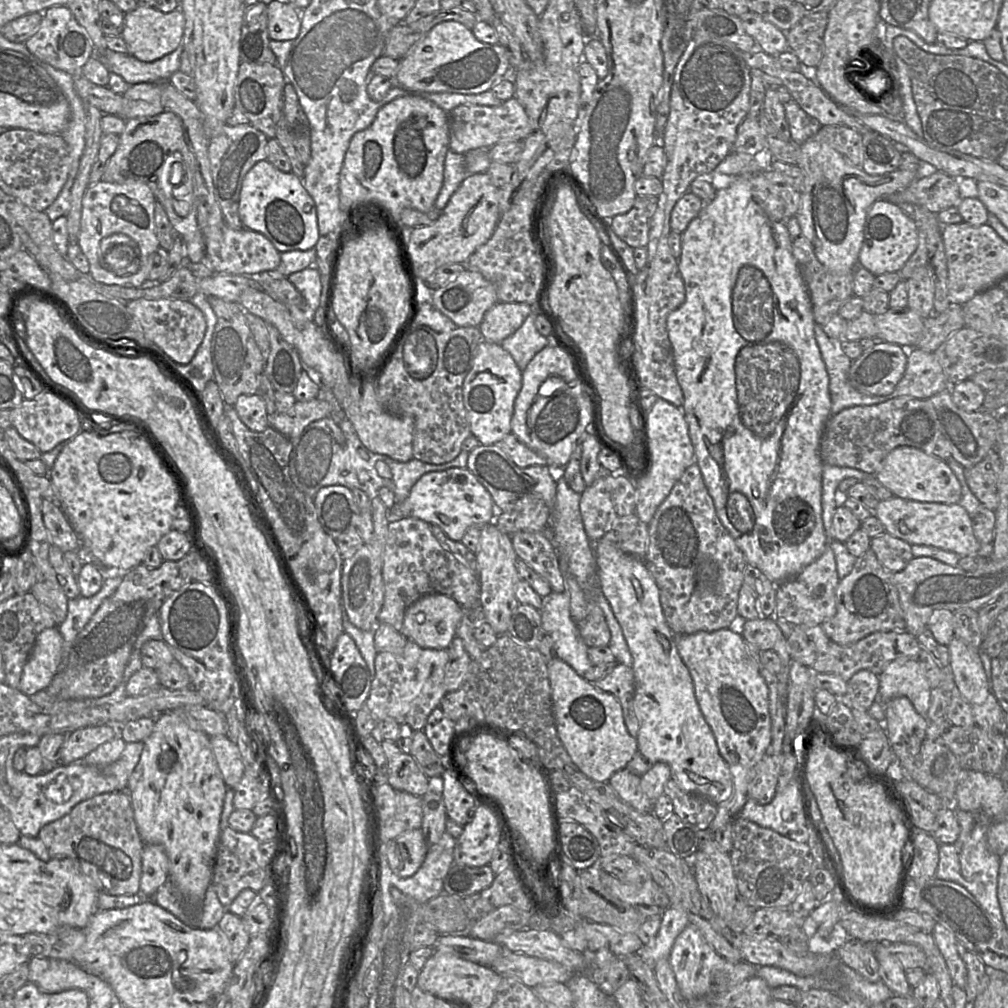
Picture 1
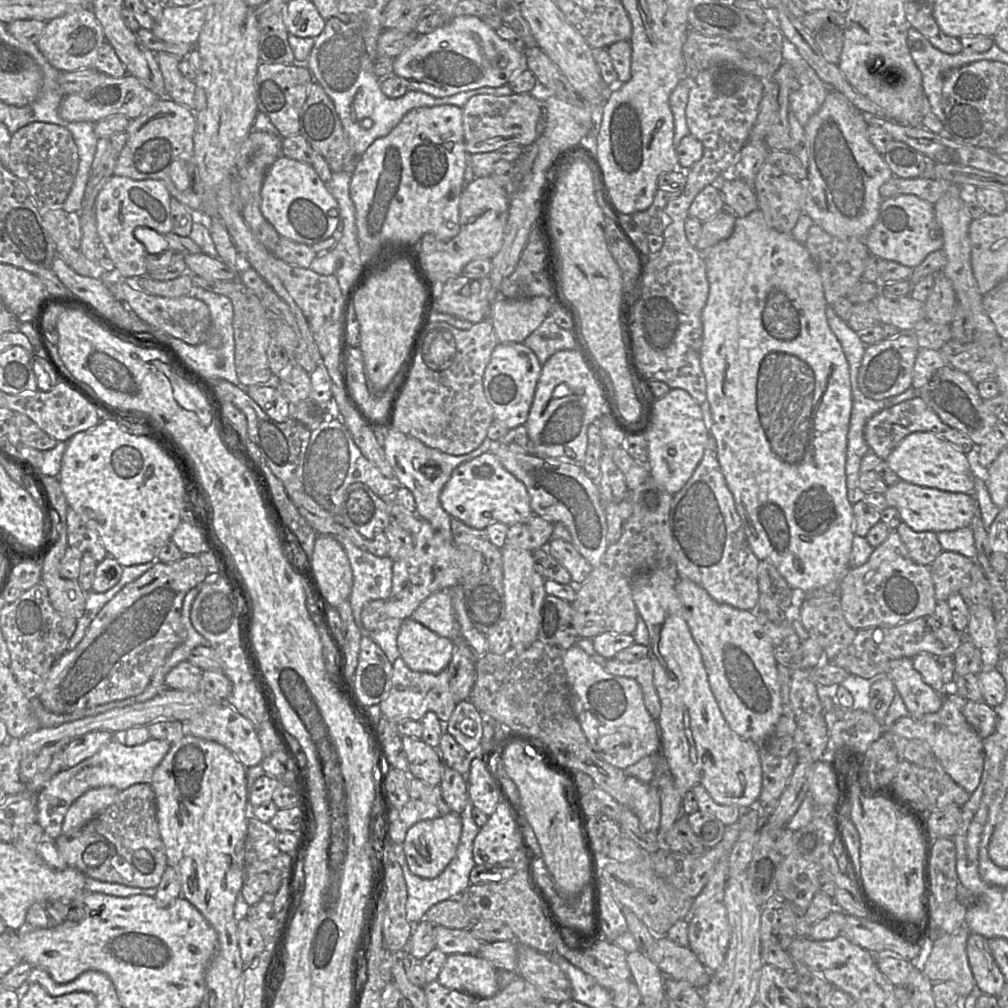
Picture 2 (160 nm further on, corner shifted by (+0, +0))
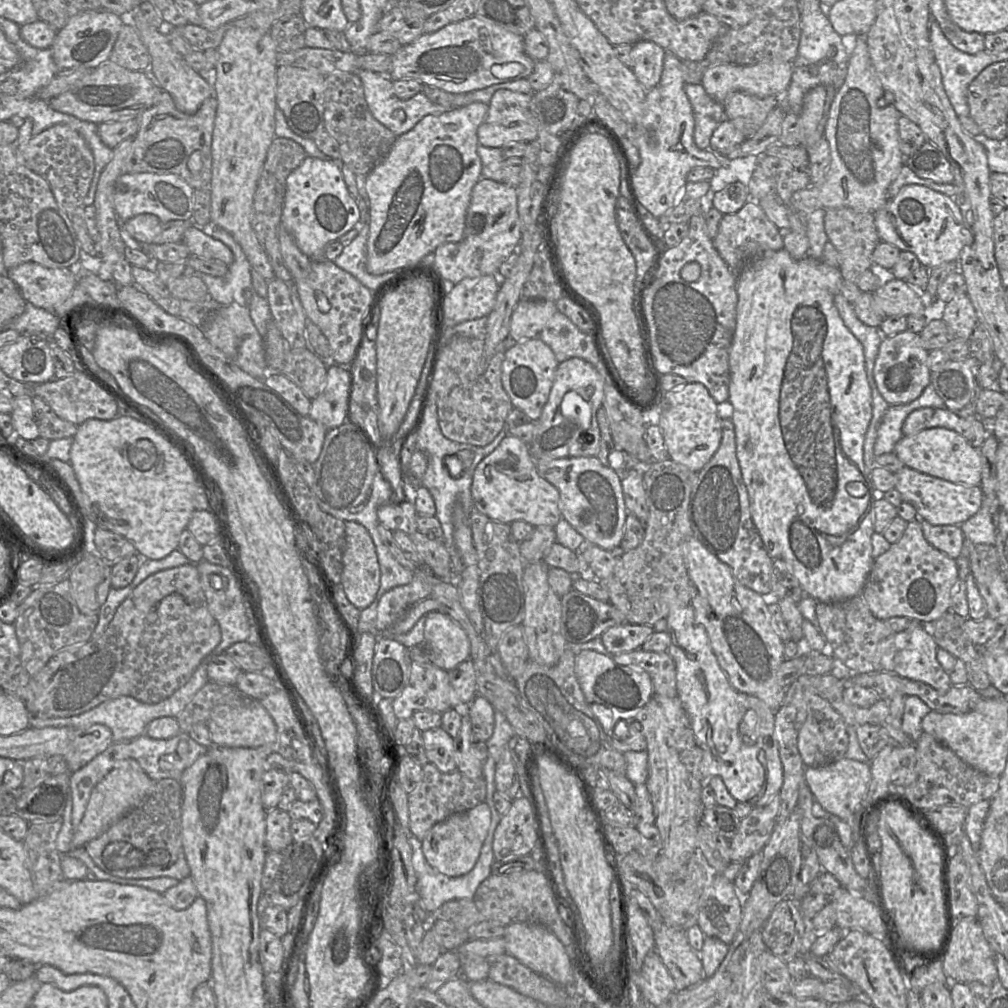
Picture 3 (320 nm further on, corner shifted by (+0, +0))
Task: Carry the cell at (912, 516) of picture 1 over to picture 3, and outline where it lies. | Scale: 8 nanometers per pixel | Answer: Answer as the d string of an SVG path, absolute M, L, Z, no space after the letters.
M903 466L895 474L895 487L903 501L911 503L917 518L932 525L960 525L972 517L981 507L983 492L979 485L965 486L921 473Z

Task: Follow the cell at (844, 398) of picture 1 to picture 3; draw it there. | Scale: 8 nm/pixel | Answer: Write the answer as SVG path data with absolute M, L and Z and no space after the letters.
M838 293L835 296L834 304L845 326L862 344L865 356L867 379L871 389L877 389L873 377L873 368L879 347L884 337L887 336L884 336L881 333L879 327L871 327L861 322L854 312L854 305L850 304L841 293Z

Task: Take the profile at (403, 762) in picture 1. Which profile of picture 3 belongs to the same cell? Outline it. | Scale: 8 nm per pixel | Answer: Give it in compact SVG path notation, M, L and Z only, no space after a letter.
M441 727L421 733L428 762L434 764L442 773L455 771L457 768L457 739L451 737Z

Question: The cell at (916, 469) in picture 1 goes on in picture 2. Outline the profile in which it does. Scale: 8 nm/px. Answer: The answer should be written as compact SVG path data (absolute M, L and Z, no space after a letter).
M915 432L906 436L892 450L886 462L900 480L915 485L966 494L971 493L974 486L974 475L967 455L929 432Z

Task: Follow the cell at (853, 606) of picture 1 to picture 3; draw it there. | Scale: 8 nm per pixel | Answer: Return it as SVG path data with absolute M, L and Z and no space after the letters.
M915 518L908 522L902 537L874 560L859 595L878 619L906 617L926 624L937 621L949 610L952 588L958 580L956 559L927 542L921 519Z

